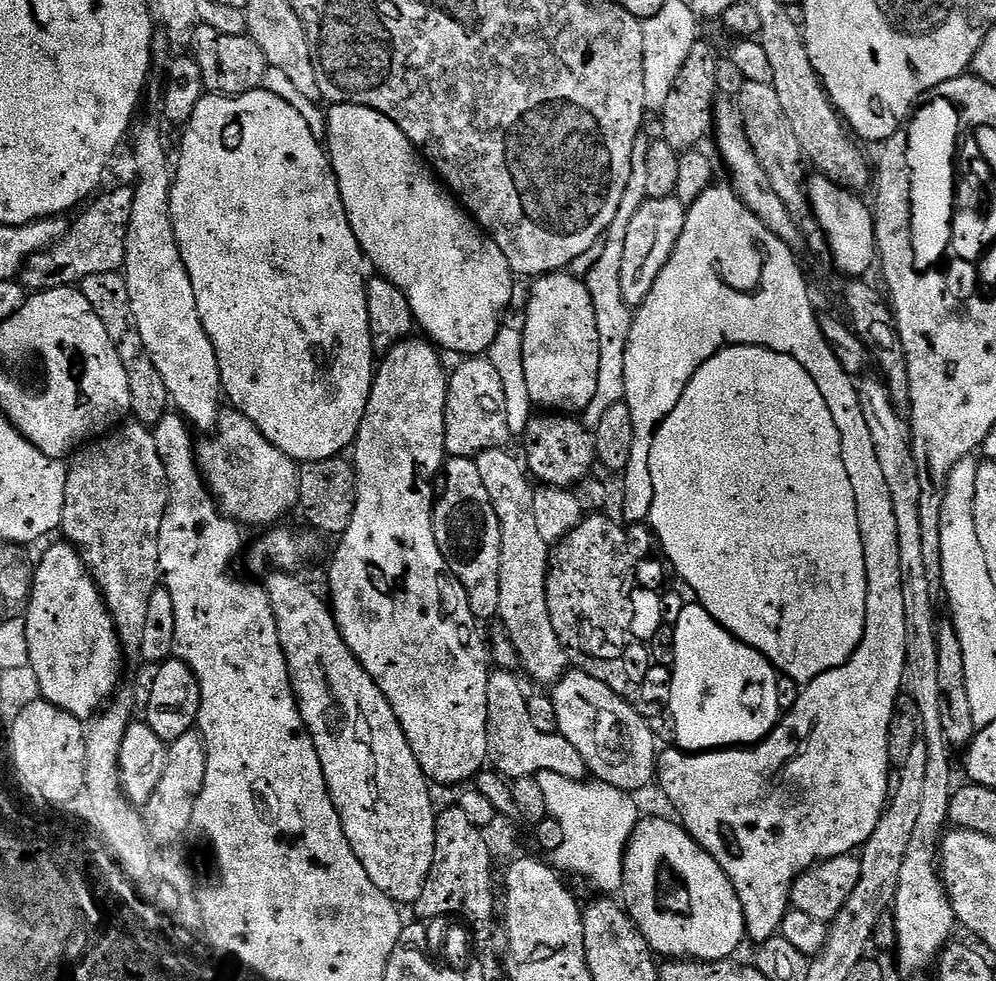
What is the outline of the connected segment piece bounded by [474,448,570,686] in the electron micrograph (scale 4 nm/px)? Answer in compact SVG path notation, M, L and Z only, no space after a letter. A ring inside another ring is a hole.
M504 448L477 452L474 459L500 527L498 620L504 623L503 631L514 646L519 667L524 667L538 683L553 685L569 671L570 661L568 651L558 642L556 625L550 622L546 606L544 577L548 575L550 548L542 542L538 526L534 526L533 485L528 485L525 465L517 457L516 461Z

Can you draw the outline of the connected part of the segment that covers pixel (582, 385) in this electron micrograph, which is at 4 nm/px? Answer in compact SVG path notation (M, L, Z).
M559 271L537 277L528 298L522 333L523 380L533 405L546 410L587 409L597 393L600 336L592 299L583 281Z

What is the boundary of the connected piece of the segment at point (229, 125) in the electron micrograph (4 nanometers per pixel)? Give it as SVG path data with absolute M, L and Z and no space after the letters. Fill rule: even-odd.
M263 87L255 88L252 92L247 92L241 96L221 96L219 94L204 94L200 101L193 103L193 113L187 123L183 125L184 133L180 136L180 153L174 156L174 171L170 176L170 187L168 189L168 219L172 221L172 238L176 241L176 249L180 254L180 261L184 264L184 269L188 273L190 282L192 283L192 294L196 299L196 313L200 319L200 324L204 327L204 333L208 335L212 349L216 355L216 369L220 371L220 387L223 395L226 397L233 409L241 412L247 420L252 422L254 426L271 442L274 446L278 446L278 450L285 452L288 457L297 462L311 462L314 460L330 460L340 448L340 435L349 428L353 423L354 417L361 411L362 401L366 396L366 381L370 376L370 369L373 367L372 352L374 353L374 341L372 332L368 328L368 311L366 310L366 298L364 290L365 281L360 281L360 276L356 273L356 264L352 259L358 256L360 252L360 244L356 240L348 226L348 217L344 214L344 209L338 203L338 193L336 190L336 182L330 171L329 161L326 159L326 152L323 147L316 145L316 140L312 137L312 132L308 129L308 124L304 121L304 116L291 104L288 100L283 100L280 96L275 96L272 92L264 92Z

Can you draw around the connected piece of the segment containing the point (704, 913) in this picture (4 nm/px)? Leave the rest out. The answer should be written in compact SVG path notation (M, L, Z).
M644 818L637 824L624 850L623 896L622 904L628 916L657 957L705 962L727 960L737 955L735 952L740 943L745 943L744 911L734 886L722 866L718 866L711 854L701 848L679 823Z

